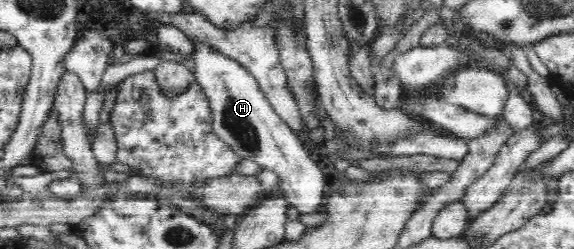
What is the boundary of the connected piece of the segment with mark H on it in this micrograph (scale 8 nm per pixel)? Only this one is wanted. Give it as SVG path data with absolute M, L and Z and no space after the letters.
M202 44L195 45L195 53L190 58L195 63L195 82L200 84L211 107L213 132L242 158L256 161L276 173L281 179L279 189L299 211L301 220L315 217L323 205L329 175L304 149L297 132L276 113L256 79L237 61Z

